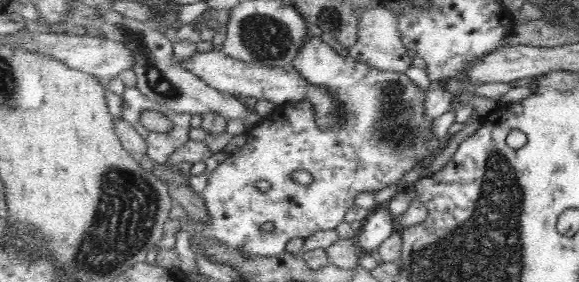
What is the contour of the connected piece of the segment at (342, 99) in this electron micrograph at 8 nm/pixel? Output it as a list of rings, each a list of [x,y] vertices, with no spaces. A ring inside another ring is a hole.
[[[318,33],[313,34],[309,43],[305,47],[301,48],[298,53],[298,57],[292,61],[294,68],[303,76],[305,84],[313,86],[313,88],[319,88],[325,96],[331,98],[331,102],[335,104],[335,123],[333,125],[320,125],[318,122],[318,109],[316,105],[306,97],[299,99],[299,101],[288,102],[278,107],[272,114],[265,117],[259,122],[252,130],[247,132],[246,144],[237,152],[233,153],[231,157],[227,158],[222,164],[213,170],[207,186],[202,191],[202,196],[205,198],[209,213],[211,214],[211,223],[202,224],[198,222],[196,225],[196,233],[202,235],[202,237],[214,237],[219,241],[224,241],[241,251],[246,251],[251,255],[275,255],[277,253],[283,253],[287,243],[290,239],[303,239],[306,240],[311,237],[317,231],[323,231],[325,229],[335,229],[339,227],[345,219],[345,213],[349,213],[349,209],[353,208],[355,197],[359,193],[373,193],[373,191],[381,191],[381,189],[387,189],[387,187],[393,187],[393,185],[403,185],[403,177],[407,179],[407,173],[417,167],[419,163],[435,157],[437,153],[441,153],[445,148],[446,139],[449,138],[449,134],[444,137],[439,137],[433,133],[433,120],[435,117],[431,117],[426,112],[426,99],[427,91],[418,87],[403,71],[391,71],[390,69],[377,69],[373,65],[367,65],[367,62],[351,57],[340,55],[335,52],[331,45],[327,45],[319,38]],[[297,170],[305,170],[311,176],[311,183],[309,184],[297,184],[293,180],[293,173]],[[258,180],[266,180],[271,184],[271,187],[266,192],[259,192],[257,186],[255,186]]]

